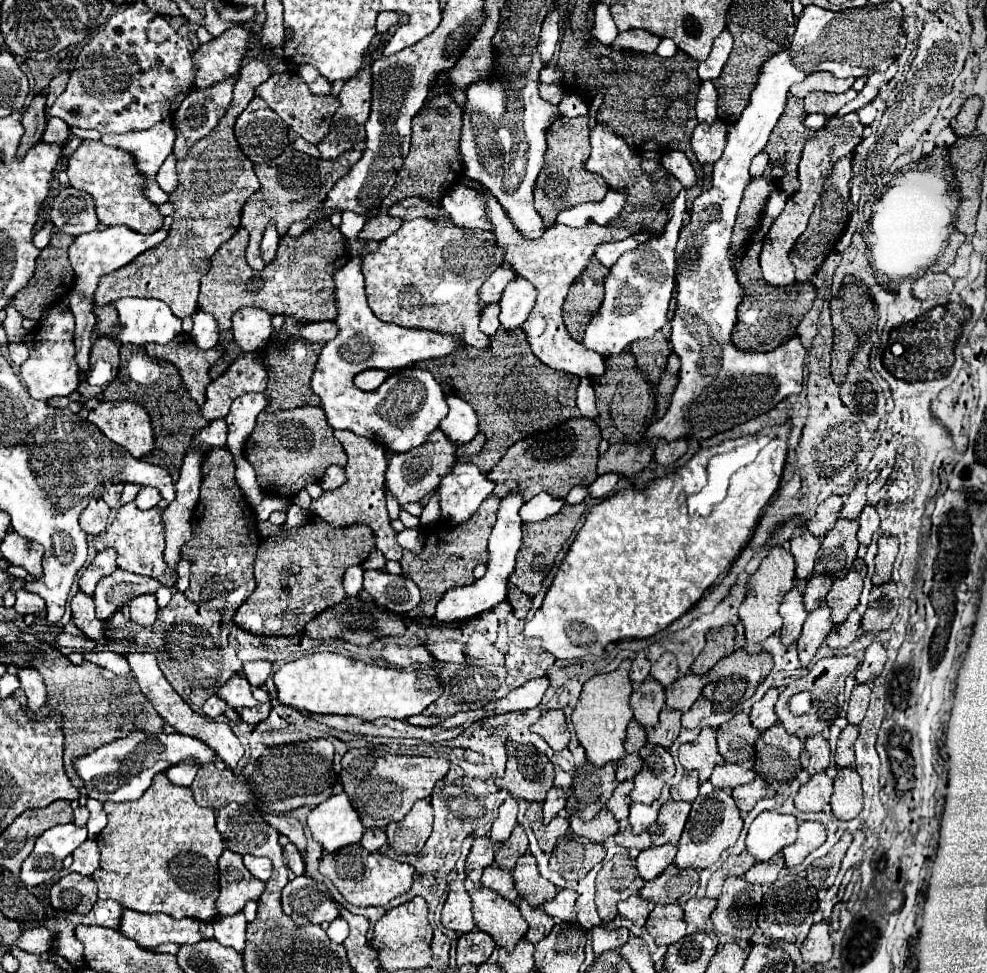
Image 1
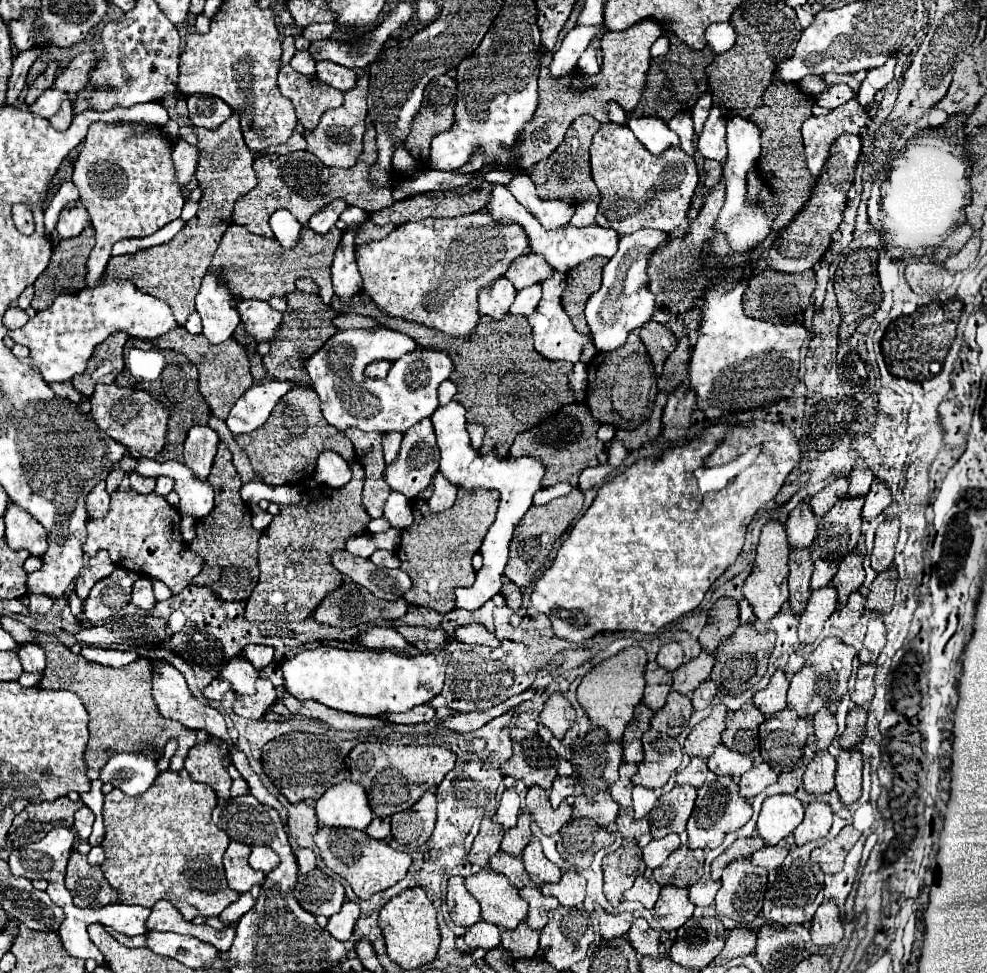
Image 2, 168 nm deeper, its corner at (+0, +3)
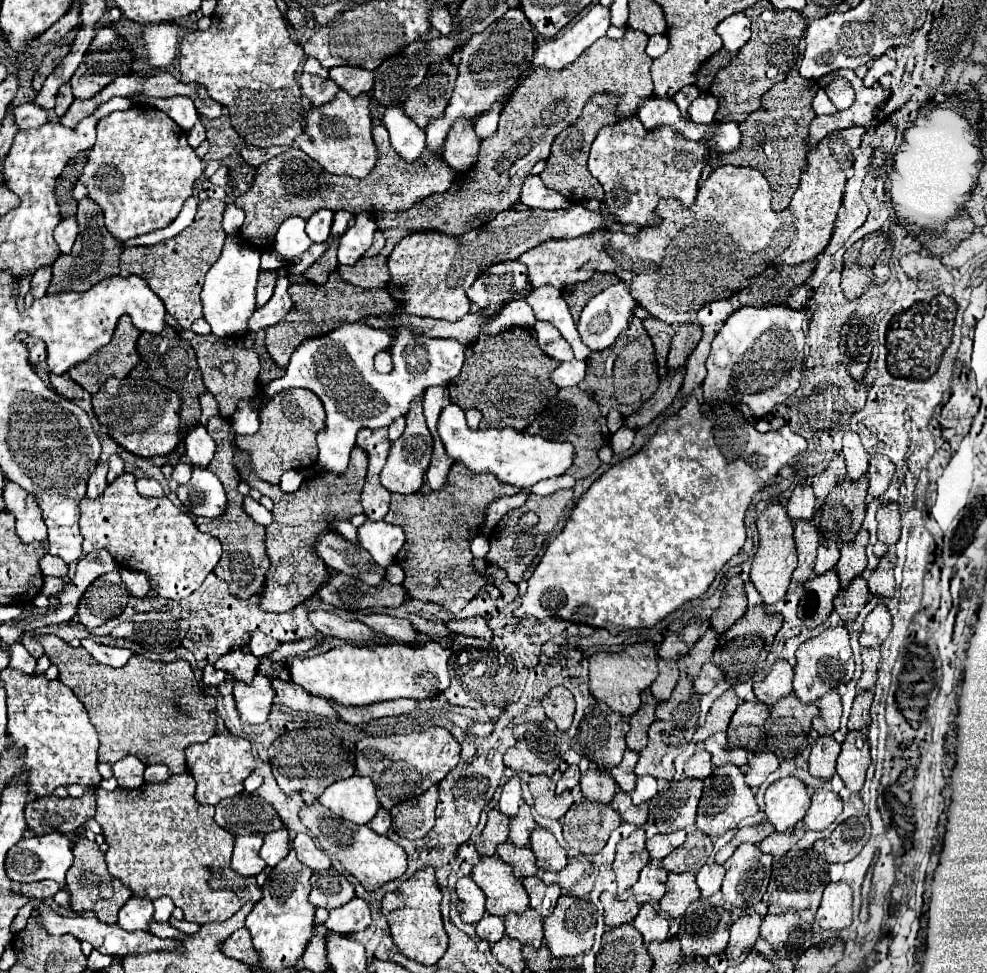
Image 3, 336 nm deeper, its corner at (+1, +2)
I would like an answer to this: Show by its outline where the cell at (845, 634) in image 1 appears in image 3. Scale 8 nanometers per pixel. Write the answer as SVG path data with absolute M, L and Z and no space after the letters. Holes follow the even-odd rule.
M864 578L852 580L852 584L846 590L840 590L834 600L834 610L844 622L854 622L860 614L860 610L868 602L868 586Z

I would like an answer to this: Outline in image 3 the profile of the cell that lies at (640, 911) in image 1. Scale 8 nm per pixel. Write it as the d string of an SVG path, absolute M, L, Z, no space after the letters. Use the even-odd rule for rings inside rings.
M648 864L642 868L638 882L632 886L634 894L646 894L652 900L660 900L666 892L666 872L658 864Z

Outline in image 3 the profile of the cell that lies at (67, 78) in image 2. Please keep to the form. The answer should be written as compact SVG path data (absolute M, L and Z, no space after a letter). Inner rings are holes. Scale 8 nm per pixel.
M110 26L102 28L88 46L82 64L70 78L76 98L92 98L100 88L110 84L116 76L130 72L132 54L126 44L114 34Z

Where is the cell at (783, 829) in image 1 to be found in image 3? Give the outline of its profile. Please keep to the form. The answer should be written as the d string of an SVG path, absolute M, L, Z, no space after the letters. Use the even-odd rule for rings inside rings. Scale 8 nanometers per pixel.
M792 776L780 778L766 790L766 816L776 832L792 830L810 808L806 786Z

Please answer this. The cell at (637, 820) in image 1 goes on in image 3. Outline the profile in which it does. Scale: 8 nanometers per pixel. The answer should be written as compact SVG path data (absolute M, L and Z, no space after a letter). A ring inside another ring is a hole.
M644 776L636 780L636 790L632 792L632 802L636 806L640 806L642 802L648 802L652 796L656 796L658 786L656 786L656 778L652 776Z

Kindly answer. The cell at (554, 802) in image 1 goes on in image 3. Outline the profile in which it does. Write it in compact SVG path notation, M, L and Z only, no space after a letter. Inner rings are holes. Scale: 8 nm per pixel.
M570 766L562 778L556 782L556 794L562 794L564 790L572 790L580 782L580 770L578 766Z

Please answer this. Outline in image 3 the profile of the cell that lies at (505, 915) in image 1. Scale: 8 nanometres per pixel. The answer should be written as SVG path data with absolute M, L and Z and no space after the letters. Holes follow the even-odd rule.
M498 856L480 858L470 878L486 894L486 912L492 916L506 916L508 912L522 914L528 908L528 894L522 880L512 874L512 868Z

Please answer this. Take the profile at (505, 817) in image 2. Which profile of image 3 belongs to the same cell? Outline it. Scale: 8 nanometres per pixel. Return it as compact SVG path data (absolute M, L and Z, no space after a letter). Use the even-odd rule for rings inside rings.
M514 776L512 780L508 780L504 784L504 790L502 790L502 796L500 796L500 804L498 804L498 810L504 814L504 816L516 816L518 808L524 804L522 800L522 790L520 790L520 778Z

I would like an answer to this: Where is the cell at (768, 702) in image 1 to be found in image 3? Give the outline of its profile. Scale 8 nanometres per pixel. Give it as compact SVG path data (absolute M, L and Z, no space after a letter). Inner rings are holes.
M778 660L772 666L770 674L754 684L756 698L766 706L774 706L780 698L786 698L792 692L792 676L794 676L792 666L786 664L784 660Z

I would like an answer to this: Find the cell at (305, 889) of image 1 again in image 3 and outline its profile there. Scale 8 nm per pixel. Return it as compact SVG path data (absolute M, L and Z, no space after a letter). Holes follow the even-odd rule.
M324 870L324 874L312 876L312 890L308 902L312 906L322 906L326 910L334 910L344 906L354 898L354 886L336 870Z

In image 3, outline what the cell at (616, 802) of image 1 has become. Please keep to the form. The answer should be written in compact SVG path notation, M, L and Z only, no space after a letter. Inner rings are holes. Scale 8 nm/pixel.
M626 750L622 762L620 762L616 768L612 768L612 772L610 772L612 778L616 780L618 788L620 788L622 792L626 792L626 794L630 794L630 792L634 790L634 784L636 784L636 776L634 776L634 766L636 766L636 762L638 762L638 754Z

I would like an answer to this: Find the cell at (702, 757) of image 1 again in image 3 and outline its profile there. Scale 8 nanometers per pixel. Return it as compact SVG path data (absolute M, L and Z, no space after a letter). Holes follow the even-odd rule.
M730 688L730 690L726 690L718 700L714 700L712 708L710 708L708 714L706 714L704 724L696 728L696 732L694 732L694 736L692 736L692 742L694 742L694 744L700 744L700 742L708 740L710 736L714 736L714 734L718 734L718 732L726 732L728 722L730 722L732 714L734 714L736 706L738 706L736 694L734 694L734 690Z

